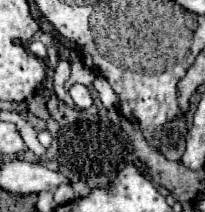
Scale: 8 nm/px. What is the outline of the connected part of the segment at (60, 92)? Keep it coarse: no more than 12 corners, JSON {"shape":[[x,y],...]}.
{"shape":[[60,60],[54,70],[54,92],[72,106],[72,98],[64,90],[70,78],[70,64]]}

